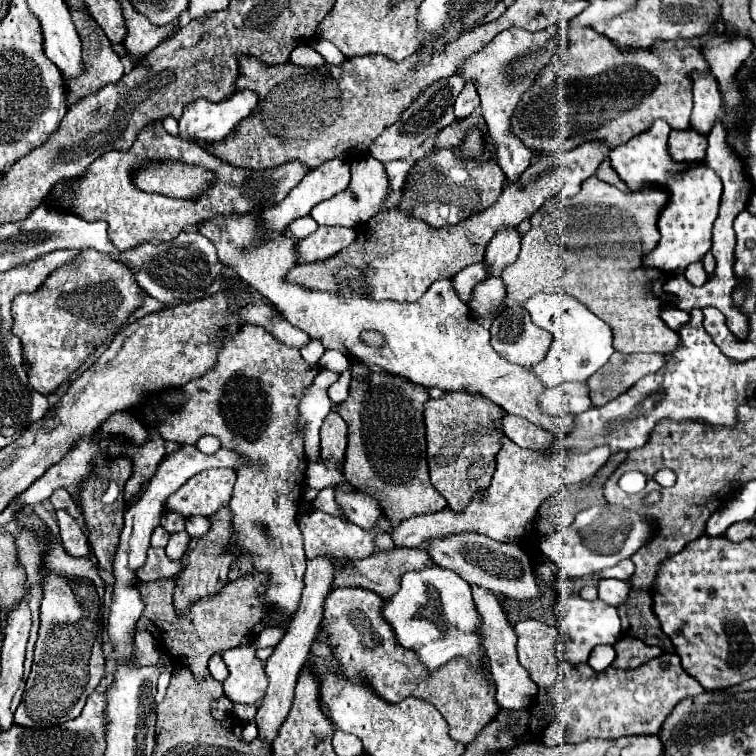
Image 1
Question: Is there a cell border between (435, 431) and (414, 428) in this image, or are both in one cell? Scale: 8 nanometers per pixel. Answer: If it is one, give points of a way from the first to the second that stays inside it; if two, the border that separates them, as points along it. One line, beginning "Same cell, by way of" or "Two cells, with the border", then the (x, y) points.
Two cells, with the border (430, 398), (423, 405), (427, 465), (430, 480), (434, 488), (446, 498), (447, 507)

